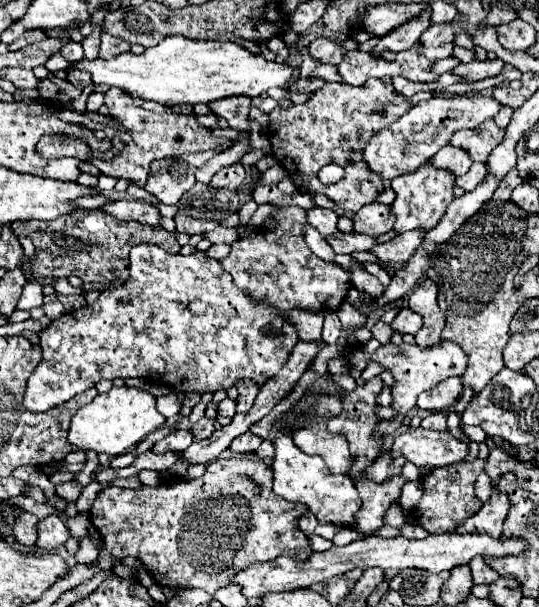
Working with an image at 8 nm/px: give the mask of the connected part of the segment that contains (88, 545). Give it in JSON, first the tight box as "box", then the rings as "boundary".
{"box":[76,534,98,562],"boundary":[[[86,534],[82,540],[80,540],[80,548],[76,552],[76,560],[78,562],[94,562],[98,558],[98,546],[94,544],[94,540],[90,538],[90,534]]]}

